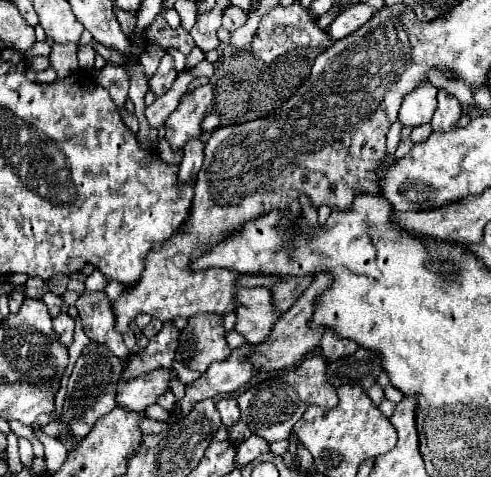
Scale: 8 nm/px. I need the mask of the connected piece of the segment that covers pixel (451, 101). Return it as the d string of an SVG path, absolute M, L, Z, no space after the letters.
M444 90L438 92L438 108L432 116L432 132L436 130L452 130L458 126L458 120L460 120L460 114L462 114L462 108L460 108L460 102L454 98L454 96L448 96Z

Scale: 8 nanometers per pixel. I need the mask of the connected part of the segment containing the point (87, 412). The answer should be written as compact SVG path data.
M88 344L80 358L76 360L76 366L70 374L68 380L68 392L66 392L66 400L64 400L64 408L62 408L62 416L60 422L68 424L72 428L72 432L78 438L84 438L94 422L108 414L110 410L114 410L116 406L116 384L122 376L122 364L120 360L116 360L116 356L112 356L112 352L108 352L108 348L104 348L104 344Z

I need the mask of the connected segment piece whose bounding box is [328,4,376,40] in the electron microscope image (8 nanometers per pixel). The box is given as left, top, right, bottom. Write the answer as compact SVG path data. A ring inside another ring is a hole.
M354 4L350 8L346 8L344 12L340 12L336 16L336 20L330 24L328 28L328 34L332 40L340 40L348 34L352 34L356 28L360 28L362 24L366 24L366 20L372 18L376 10L366 6L366 4Z

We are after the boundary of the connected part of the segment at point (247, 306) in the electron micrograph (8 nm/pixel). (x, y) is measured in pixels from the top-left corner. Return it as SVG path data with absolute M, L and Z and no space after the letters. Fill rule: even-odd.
M240 288L236 314L236 330L252 344L266 340L272 332L272 324L282 316L268 288Z

